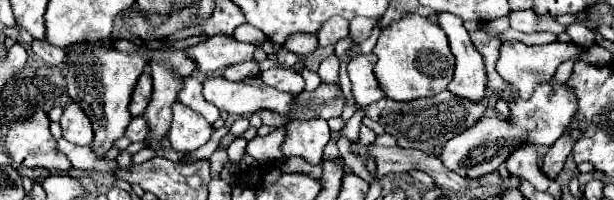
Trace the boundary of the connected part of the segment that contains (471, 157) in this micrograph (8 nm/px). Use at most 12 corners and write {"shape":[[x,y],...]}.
{"shape":[[567,85],[511,93],[509,119],[479,119],[437,149],[465,179],[497,171],[519,143],[551,147],[579,107]]}

